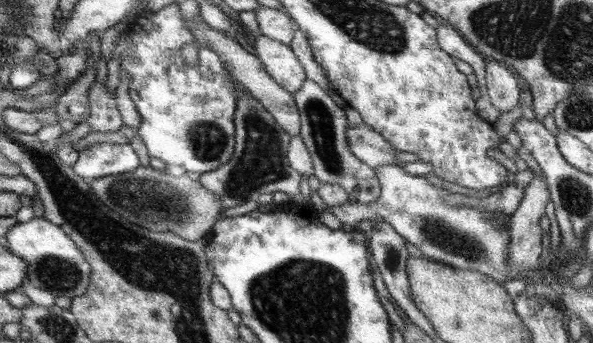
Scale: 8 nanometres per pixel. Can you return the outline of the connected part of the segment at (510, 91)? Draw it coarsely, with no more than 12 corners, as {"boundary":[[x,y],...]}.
{"boundary":[[487,59],[491,105],[507,113],[520,103],[521,88],[510,66]]}

